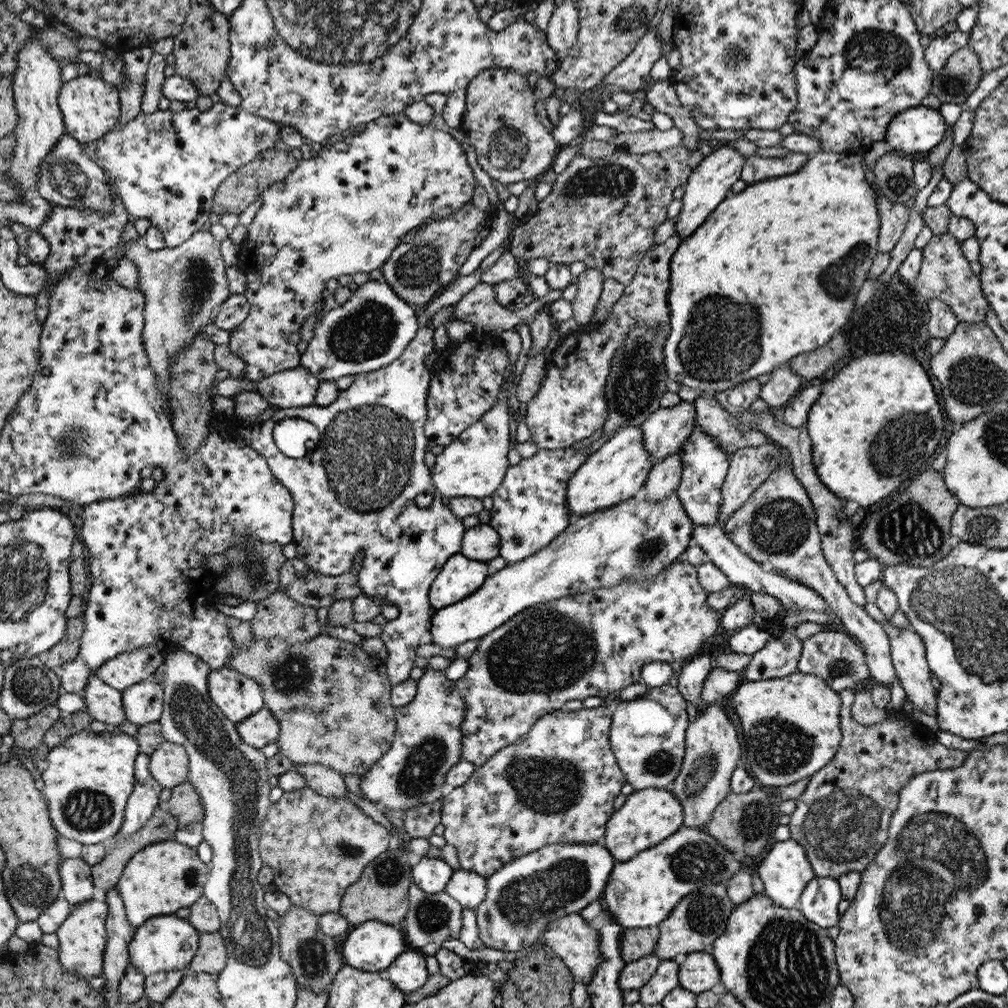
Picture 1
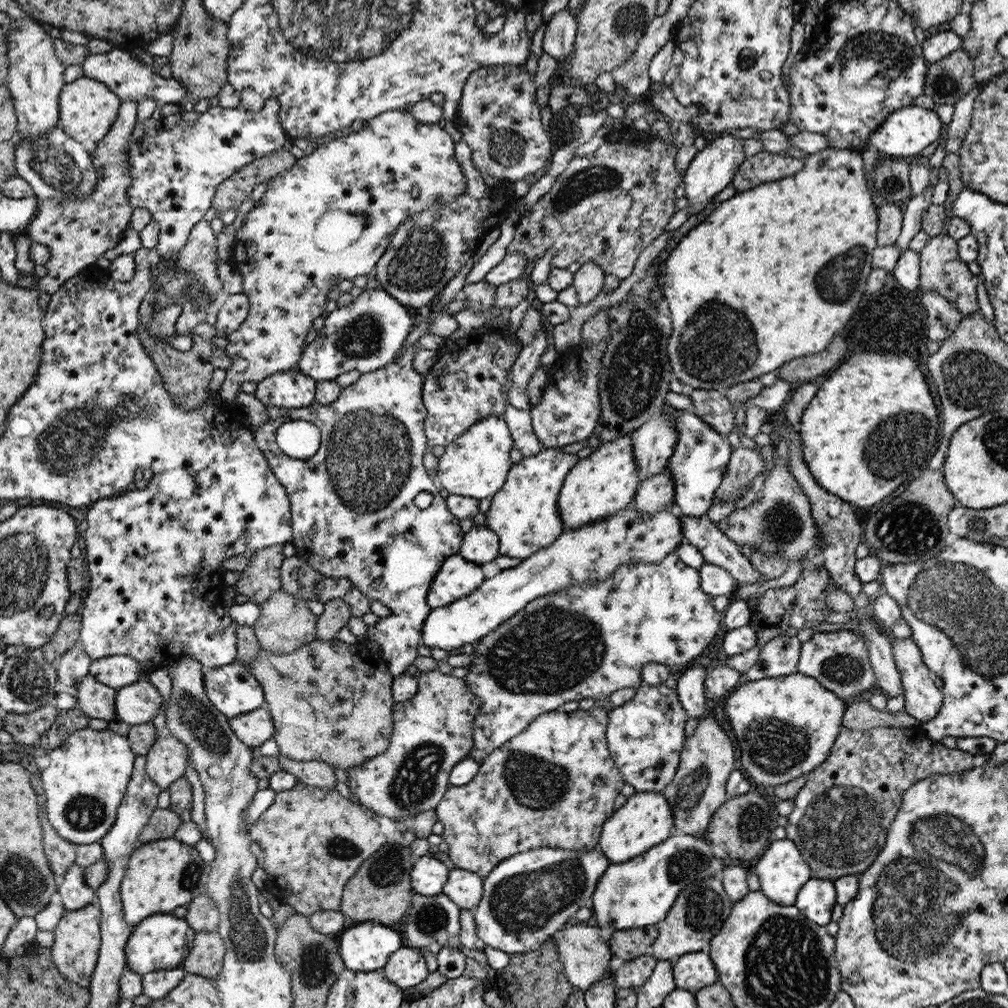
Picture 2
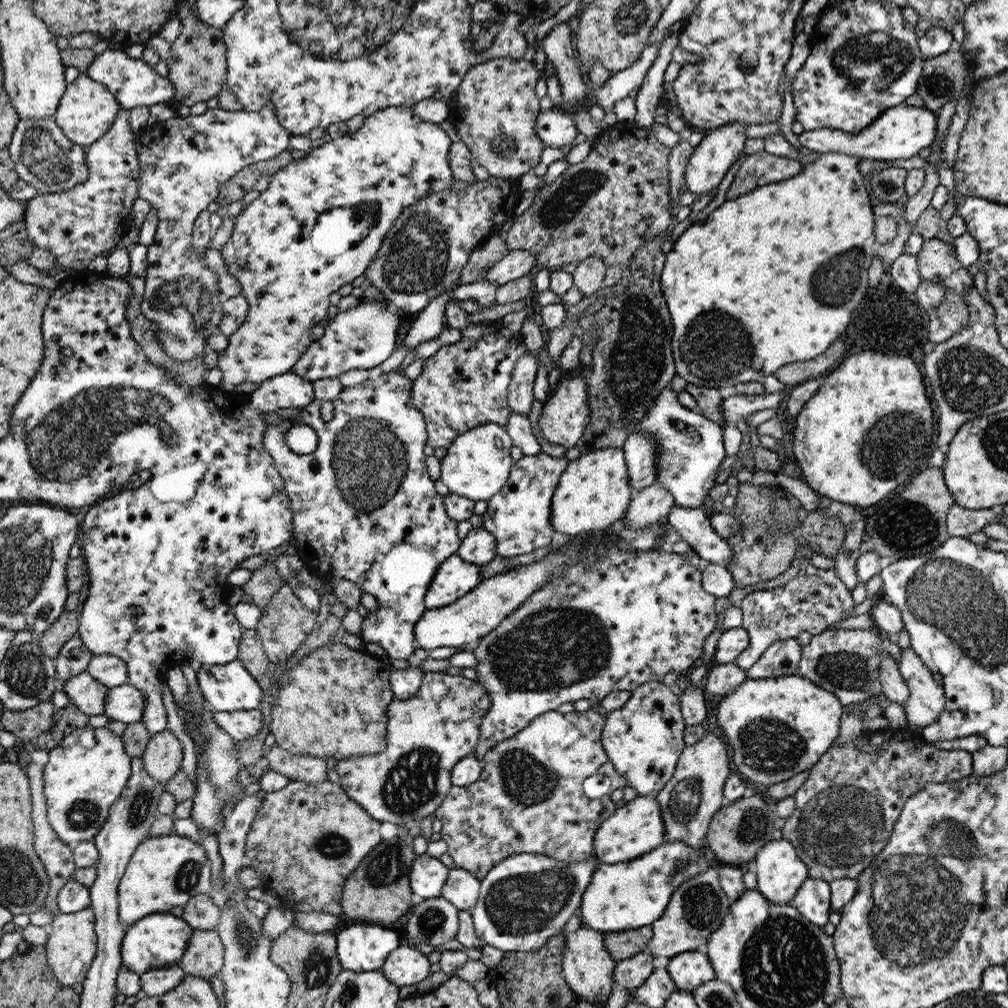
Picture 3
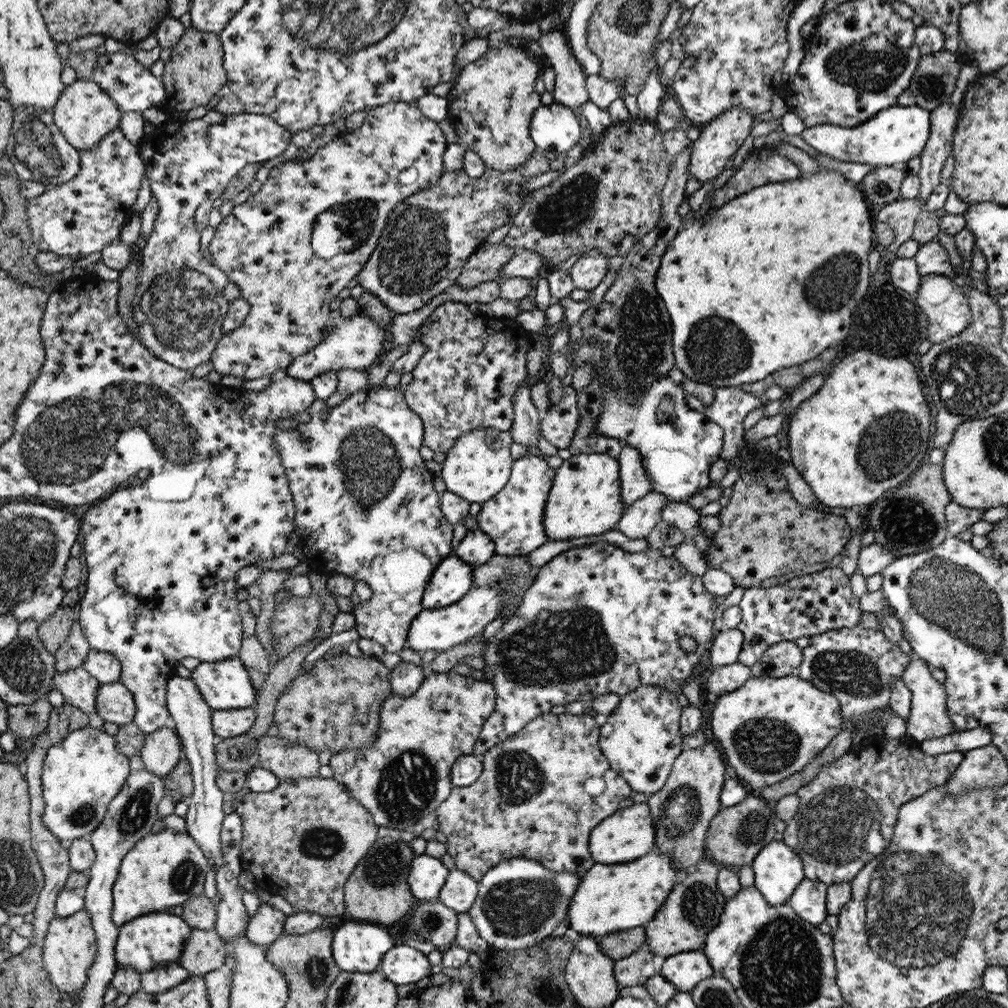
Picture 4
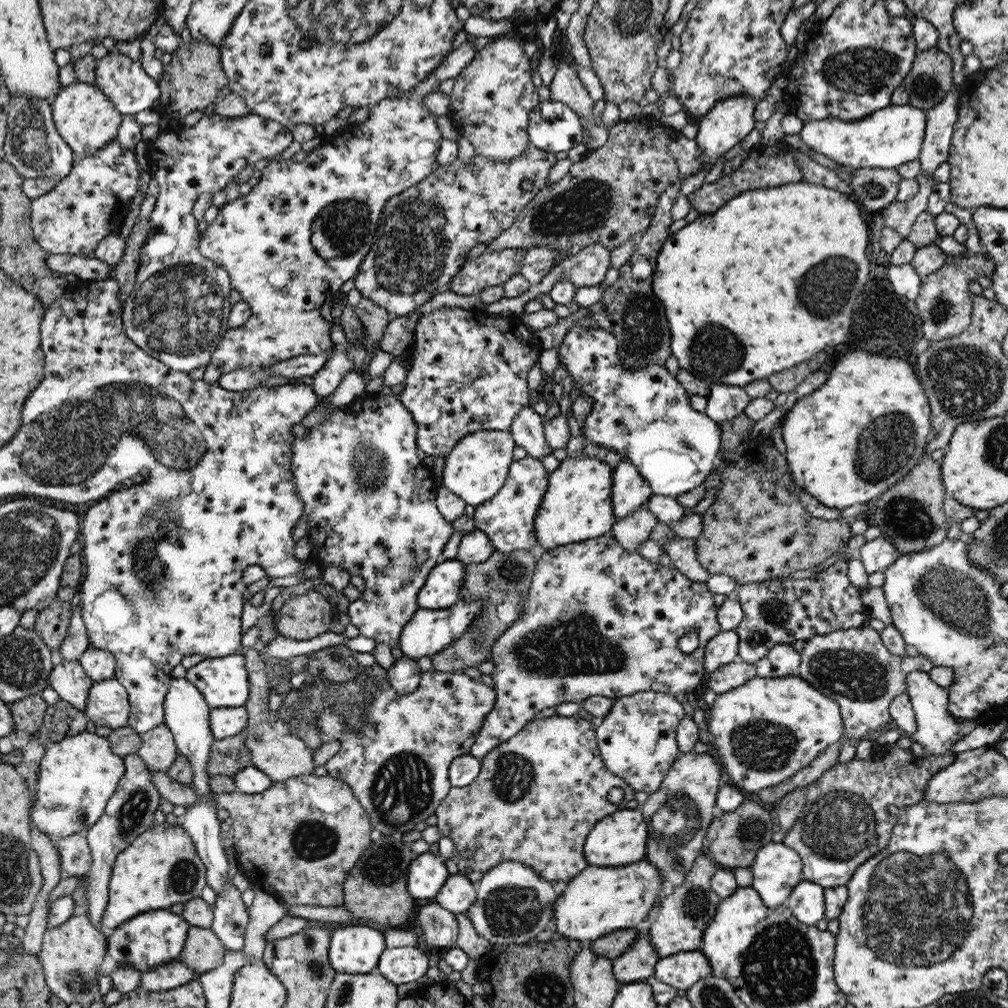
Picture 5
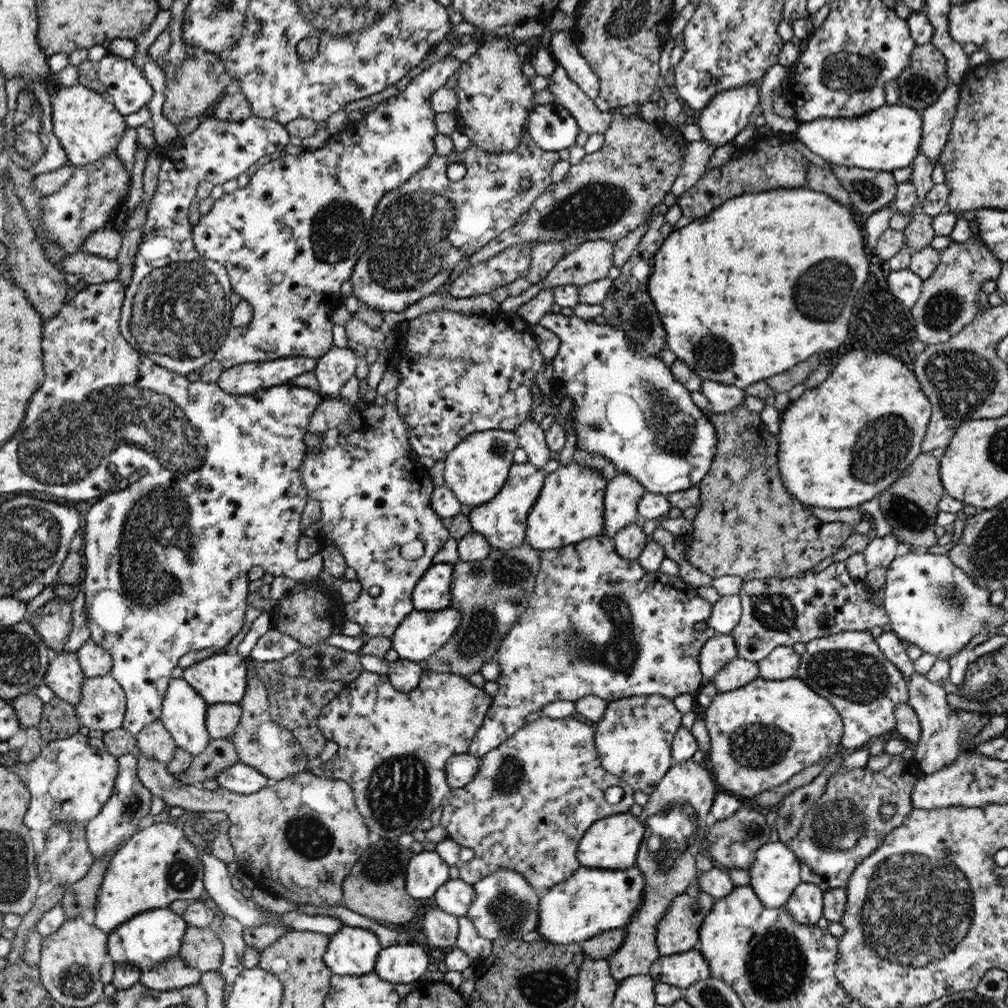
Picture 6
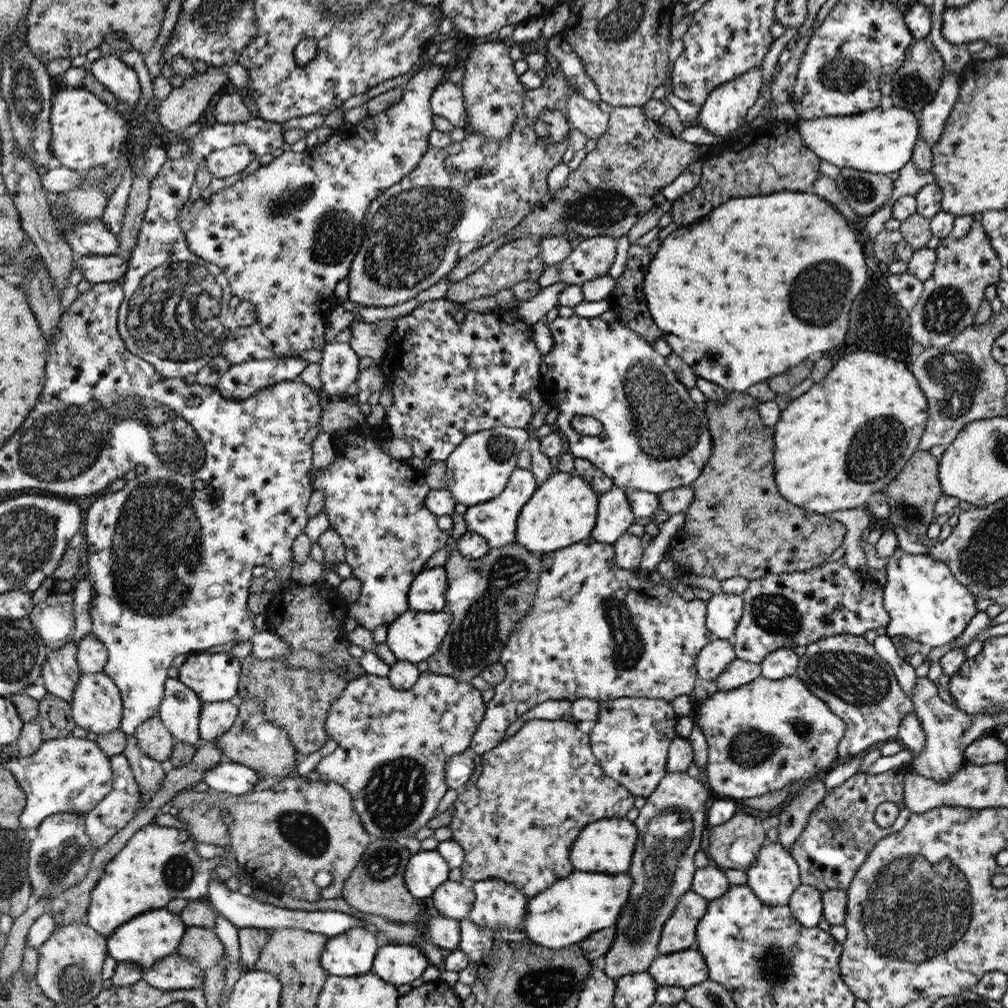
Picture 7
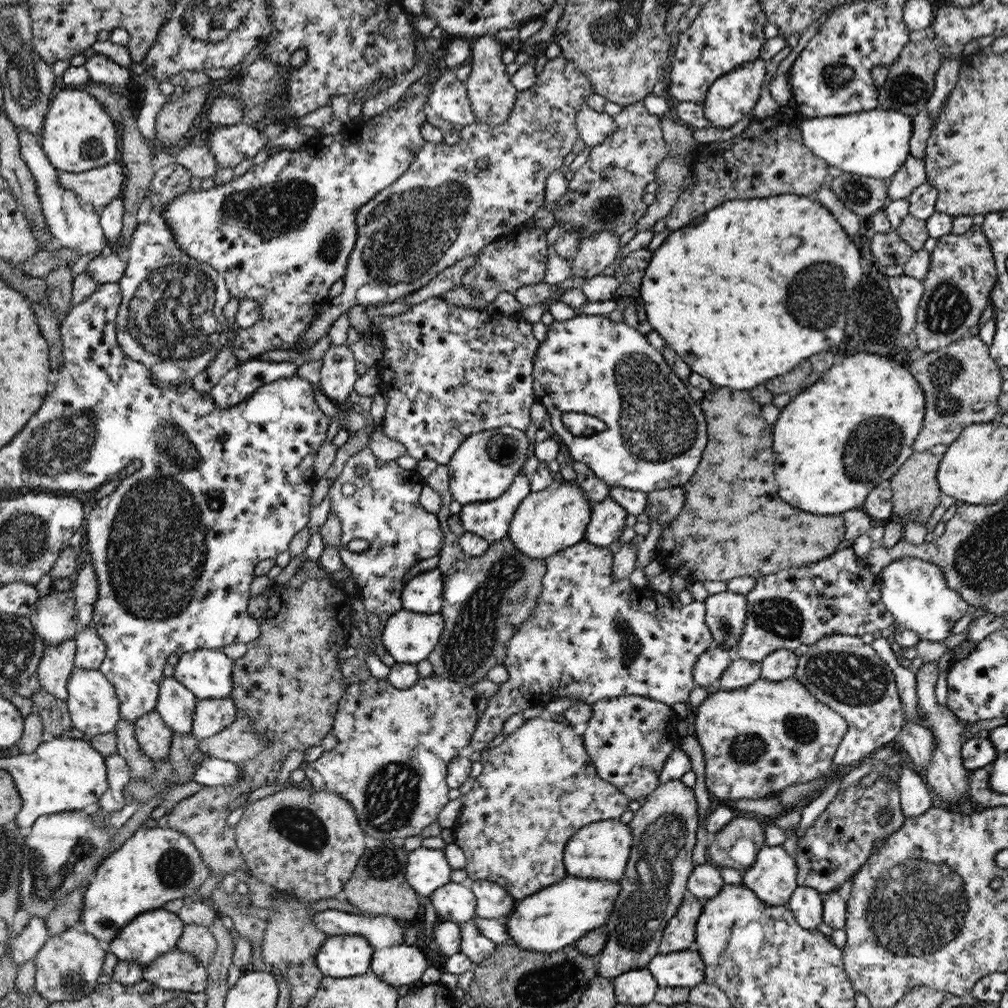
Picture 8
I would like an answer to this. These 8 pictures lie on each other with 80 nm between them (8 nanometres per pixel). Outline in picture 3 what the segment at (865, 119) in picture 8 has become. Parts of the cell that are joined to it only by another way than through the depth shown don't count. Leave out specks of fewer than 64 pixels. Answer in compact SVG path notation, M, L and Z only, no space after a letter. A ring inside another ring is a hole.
M898 105L885 110L880 117L876 118L865 129L860 130L859 133L850 134L843 130L821 128L805 130L798 135L798 140L801 148L805 147L819 154L839 152L846 156L866 158L866 160L908 160L934 142L936 126L938 126L936 123L937 114L937 112L924 106Z

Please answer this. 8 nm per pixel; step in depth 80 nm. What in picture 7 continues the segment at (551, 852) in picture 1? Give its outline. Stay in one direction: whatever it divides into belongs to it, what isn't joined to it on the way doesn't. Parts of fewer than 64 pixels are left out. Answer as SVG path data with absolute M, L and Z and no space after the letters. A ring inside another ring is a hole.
M500 878L476 881L471 888L475 901L468 919L480 926L480 930L492 932L498 928L524 931L524 918L529 900L523 892Z

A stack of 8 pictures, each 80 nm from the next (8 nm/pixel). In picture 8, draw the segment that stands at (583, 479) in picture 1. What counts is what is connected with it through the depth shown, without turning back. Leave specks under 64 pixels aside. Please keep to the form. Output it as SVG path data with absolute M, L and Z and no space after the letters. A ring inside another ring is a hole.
M553 481L540 492L531 492L524 501L511 522L509 539L515 543L522 554L533 559L546 559L561 550L584 541L589 522L592 520L592 505L584 489L577 483Z

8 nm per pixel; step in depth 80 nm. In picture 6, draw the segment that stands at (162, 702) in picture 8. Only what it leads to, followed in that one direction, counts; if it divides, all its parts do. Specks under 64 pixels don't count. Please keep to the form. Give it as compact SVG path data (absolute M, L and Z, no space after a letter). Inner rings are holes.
M182 677L170 680L160 720L173 735L176 745L194 757L212 740L205 727L207 706Z

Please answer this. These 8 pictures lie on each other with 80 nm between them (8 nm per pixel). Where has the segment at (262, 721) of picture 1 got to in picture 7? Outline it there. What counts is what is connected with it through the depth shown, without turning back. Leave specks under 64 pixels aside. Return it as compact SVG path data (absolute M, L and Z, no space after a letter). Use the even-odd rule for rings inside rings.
M238 701L203 702L198 717L198 730L203 742L212 741L232 728L240 716Z

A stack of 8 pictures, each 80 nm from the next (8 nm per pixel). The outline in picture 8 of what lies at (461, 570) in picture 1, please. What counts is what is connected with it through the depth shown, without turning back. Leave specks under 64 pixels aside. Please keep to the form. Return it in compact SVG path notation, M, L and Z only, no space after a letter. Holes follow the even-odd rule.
M440 569L420 571L405 584L402 608L424 614L436 614L444 608L445 578Z

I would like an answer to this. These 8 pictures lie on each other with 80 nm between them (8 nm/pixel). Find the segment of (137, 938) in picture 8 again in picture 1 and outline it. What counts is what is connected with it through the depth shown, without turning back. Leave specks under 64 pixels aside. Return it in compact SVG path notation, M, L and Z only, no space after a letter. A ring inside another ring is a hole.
M176 915L150 918L137 928L128 945L131 966L137 968L145 977L170 971L188 972L190 961L193 960L200 945L200 936L201 932L198 932L189 920L183 920Z

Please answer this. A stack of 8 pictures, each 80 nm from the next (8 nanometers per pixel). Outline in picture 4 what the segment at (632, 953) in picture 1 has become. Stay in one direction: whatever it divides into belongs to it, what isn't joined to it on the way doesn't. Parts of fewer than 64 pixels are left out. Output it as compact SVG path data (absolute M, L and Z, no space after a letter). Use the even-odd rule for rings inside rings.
M638 926L618 933L610 933L598 941L600 949L611 959L620 960L646 945L646 928Z

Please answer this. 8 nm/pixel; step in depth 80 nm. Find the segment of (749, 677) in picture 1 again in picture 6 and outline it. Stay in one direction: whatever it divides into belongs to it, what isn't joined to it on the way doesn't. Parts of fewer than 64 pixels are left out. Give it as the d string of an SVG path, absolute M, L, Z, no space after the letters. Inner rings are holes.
M777 646L758 662L760 676L764 679L782 680L797 676L801 663L801 655L796 653L790 646Z

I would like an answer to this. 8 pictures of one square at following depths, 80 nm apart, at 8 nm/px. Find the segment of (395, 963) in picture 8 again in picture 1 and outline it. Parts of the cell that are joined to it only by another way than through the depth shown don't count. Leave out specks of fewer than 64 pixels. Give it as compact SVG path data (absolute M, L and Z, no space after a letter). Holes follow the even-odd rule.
M404 952L385 970L384 974L406 994L414 992L428 978L426 960L416 952Z

